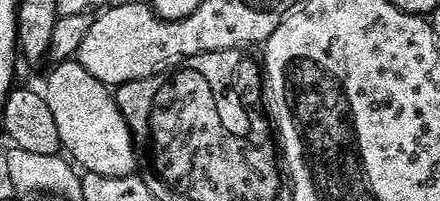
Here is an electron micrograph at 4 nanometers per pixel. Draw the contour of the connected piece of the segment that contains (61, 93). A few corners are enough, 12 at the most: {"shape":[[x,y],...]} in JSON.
{"shape":[[74,58],[43,97],[84,172],[137,171],[137,141],[113,89]]}

